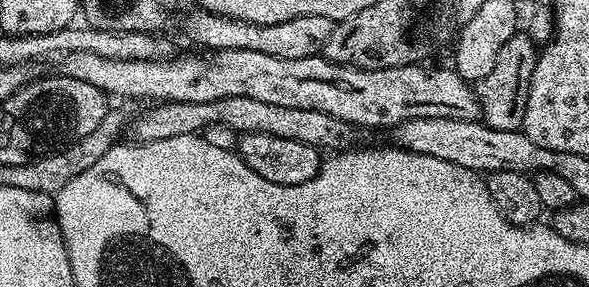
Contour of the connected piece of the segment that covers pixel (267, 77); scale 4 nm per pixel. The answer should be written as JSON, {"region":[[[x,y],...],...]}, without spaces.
{"region":[[[216,49],[206,51],[195,61],[109,61],[93,53],[75,53],[65,58],[65,76],[75,77],[103,93],[114,97],[131,97],[134,101],[161,103],[212,103],[232,95],[248,95],[248,99],[260,99],[263,103],[276,103],[279,107],[304,107],[308,111],[324,111],[355,127],[367,125],[370,129],[386,129],[404,123],[408,119],[468,119],[480,117],[478,95],[471,82],[465,81],[453,68],[422,69],[421,64],[401,65],[387,69],[353,69],[350,65],[337,65],[319,55],[308,59],[276,59],[276,55],[264,55],[260,51],[243,49]]]}

